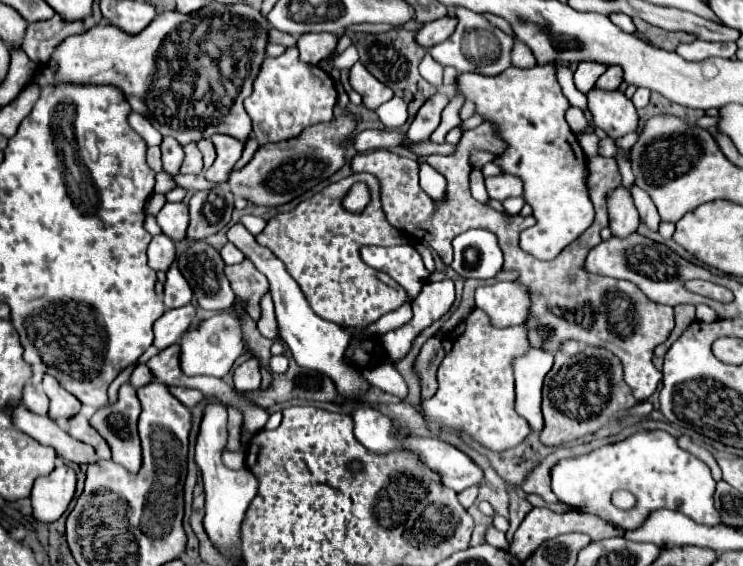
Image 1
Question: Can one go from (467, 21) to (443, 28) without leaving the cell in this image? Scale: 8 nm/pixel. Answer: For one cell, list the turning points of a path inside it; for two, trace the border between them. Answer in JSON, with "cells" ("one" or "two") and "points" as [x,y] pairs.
{"cells":"two","points":[[429,52],[429,48],[435,47],[440,43],[446,42],[446,39],[449,39],[450,35],[454,34],[455,28],[457,27],[456,18]]}

